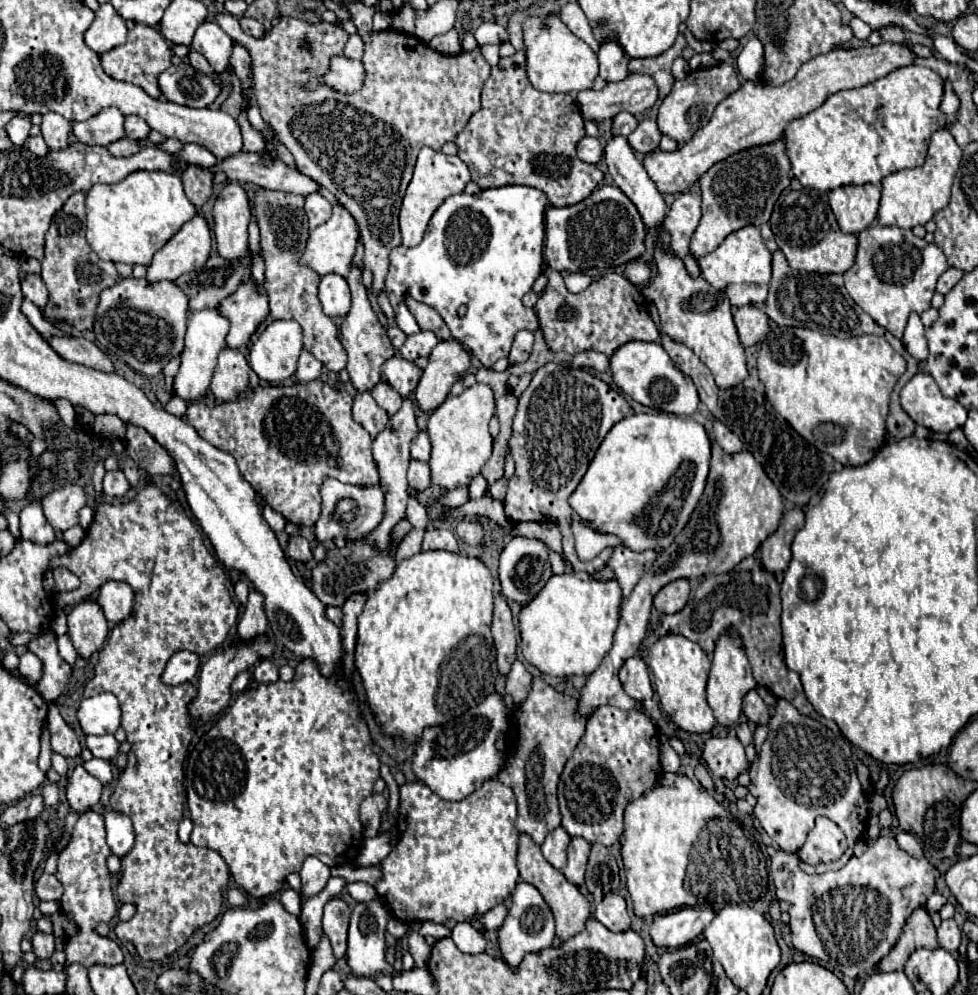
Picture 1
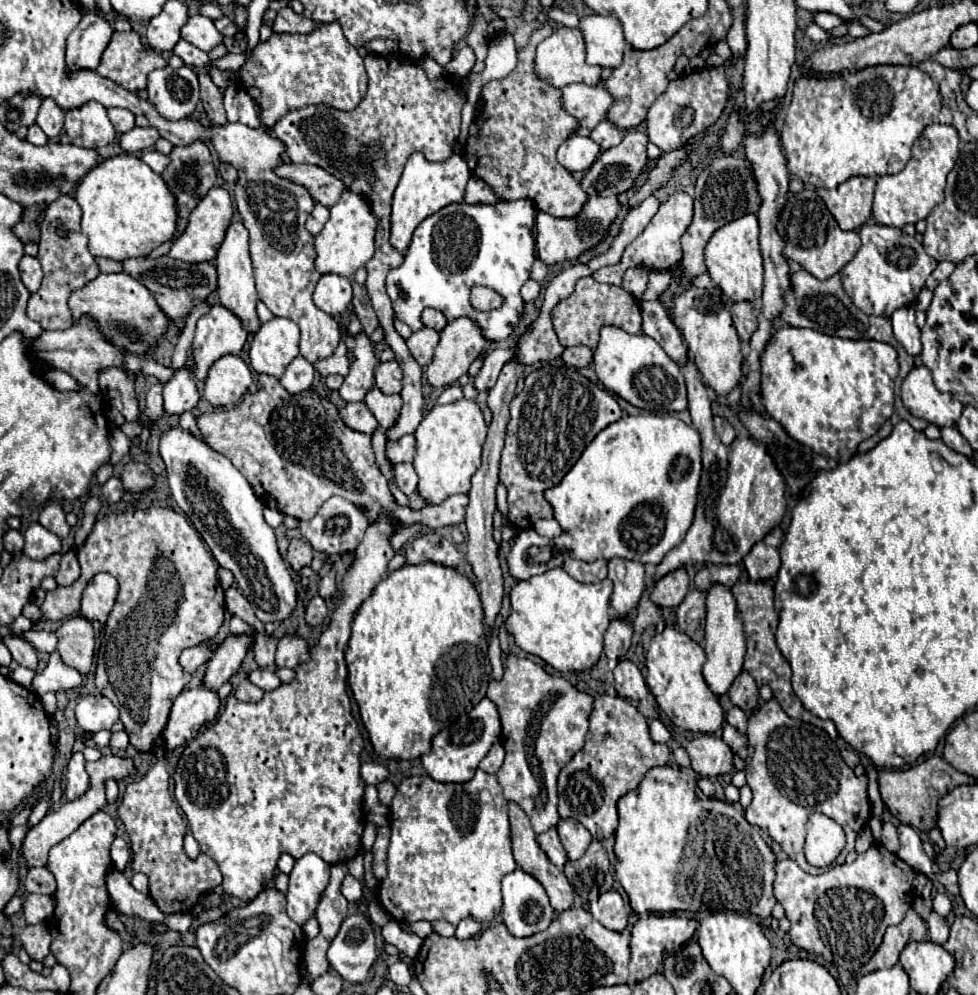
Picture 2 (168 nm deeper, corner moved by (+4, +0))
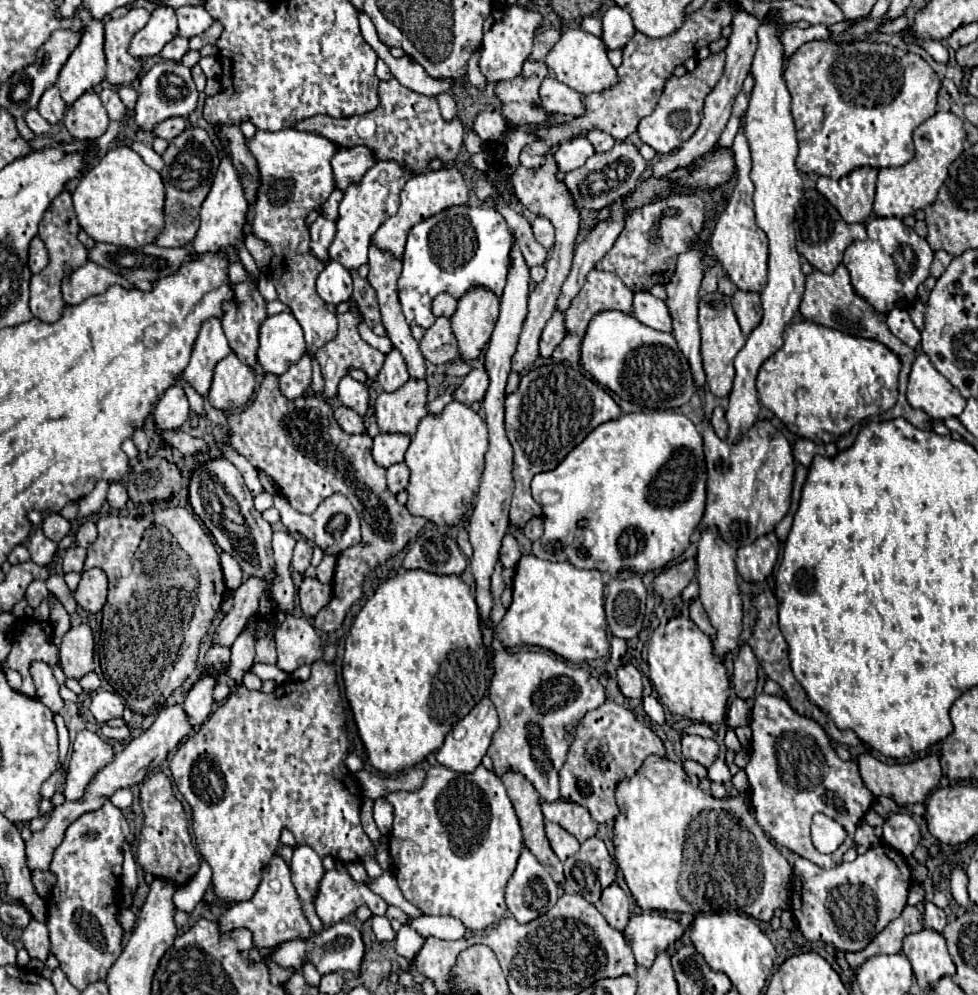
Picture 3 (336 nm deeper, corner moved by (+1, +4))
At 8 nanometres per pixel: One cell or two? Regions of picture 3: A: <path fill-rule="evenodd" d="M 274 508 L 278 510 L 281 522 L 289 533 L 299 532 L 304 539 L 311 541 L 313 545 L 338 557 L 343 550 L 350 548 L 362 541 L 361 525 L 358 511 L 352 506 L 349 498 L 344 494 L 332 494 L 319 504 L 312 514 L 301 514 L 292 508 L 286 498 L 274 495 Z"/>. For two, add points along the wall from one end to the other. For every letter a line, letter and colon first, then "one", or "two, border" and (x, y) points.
A: one

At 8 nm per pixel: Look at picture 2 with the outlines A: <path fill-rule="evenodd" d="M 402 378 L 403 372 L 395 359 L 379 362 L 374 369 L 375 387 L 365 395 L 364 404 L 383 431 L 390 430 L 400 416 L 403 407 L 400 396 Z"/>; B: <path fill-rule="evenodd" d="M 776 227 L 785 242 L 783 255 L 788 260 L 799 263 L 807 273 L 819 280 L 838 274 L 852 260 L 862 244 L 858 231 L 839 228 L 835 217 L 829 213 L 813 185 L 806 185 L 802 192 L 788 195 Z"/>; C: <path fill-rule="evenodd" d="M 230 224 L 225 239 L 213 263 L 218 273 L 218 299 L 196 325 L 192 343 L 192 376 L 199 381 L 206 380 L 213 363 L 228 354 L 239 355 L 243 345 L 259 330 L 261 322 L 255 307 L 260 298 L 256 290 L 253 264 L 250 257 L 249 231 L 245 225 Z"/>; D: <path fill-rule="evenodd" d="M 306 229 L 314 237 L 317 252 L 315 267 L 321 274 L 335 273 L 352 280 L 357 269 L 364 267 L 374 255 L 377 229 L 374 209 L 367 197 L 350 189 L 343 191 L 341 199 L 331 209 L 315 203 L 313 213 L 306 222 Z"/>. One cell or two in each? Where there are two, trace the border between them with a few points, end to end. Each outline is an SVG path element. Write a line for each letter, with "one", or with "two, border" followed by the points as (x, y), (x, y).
A: two, border (375, 387), (378, 387), (387, 394), (399, 393)
B: one
C: two, border (217, 301), (239, 321), (250, 338)
D: two, border (330, 209), (329, 217), (324, 226), (317, 235), (313, 236)

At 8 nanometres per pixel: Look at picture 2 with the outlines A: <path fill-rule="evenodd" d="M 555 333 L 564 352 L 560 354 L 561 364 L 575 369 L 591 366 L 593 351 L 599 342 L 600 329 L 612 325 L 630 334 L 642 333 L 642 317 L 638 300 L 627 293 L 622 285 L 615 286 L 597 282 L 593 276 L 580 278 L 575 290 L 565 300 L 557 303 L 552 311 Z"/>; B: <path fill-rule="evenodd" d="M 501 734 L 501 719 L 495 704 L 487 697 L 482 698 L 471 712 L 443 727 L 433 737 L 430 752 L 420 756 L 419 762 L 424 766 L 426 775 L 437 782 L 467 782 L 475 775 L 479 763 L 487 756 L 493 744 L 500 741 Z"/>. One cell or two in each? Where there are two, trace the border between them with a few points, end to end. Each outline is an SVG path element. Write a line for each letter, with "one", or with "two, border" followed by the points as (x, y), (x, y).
A: two, border (564, 347), (582, 344), (591, 350)
B: one

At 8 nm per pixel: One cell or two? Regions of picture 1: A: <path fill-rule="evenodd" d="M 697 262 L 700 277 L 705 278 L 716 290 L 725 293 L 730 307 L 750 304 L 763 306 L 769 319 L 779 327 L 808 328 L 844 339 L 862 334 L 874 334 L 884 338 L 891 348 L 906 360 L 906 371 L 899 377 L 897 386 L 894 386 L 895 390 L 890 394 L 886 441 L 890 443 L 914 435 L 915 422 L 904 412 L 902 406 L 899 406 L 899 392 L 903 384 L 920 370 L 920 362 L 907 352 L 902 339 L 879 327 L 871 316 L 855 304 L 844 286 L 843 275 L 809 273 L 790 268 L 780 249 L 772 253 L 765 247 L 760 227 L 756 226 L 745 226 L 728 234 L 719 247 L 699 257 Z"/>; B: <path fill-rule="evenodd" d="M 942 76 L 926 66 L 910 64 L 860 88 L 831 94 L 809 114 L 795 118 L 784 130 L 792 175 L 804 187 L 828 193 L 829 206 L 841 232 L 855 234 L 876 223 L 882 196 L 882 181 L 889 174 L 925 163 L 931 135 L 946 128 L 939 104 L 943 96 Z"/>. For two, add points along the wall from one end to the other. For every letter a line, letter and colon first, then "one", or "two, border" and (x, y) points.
A: two, border (772, 253), (771, 277), (763, 305)
B: two, border (880, 188), (873, 183), (847, 184), (840, 185), (828, 193)

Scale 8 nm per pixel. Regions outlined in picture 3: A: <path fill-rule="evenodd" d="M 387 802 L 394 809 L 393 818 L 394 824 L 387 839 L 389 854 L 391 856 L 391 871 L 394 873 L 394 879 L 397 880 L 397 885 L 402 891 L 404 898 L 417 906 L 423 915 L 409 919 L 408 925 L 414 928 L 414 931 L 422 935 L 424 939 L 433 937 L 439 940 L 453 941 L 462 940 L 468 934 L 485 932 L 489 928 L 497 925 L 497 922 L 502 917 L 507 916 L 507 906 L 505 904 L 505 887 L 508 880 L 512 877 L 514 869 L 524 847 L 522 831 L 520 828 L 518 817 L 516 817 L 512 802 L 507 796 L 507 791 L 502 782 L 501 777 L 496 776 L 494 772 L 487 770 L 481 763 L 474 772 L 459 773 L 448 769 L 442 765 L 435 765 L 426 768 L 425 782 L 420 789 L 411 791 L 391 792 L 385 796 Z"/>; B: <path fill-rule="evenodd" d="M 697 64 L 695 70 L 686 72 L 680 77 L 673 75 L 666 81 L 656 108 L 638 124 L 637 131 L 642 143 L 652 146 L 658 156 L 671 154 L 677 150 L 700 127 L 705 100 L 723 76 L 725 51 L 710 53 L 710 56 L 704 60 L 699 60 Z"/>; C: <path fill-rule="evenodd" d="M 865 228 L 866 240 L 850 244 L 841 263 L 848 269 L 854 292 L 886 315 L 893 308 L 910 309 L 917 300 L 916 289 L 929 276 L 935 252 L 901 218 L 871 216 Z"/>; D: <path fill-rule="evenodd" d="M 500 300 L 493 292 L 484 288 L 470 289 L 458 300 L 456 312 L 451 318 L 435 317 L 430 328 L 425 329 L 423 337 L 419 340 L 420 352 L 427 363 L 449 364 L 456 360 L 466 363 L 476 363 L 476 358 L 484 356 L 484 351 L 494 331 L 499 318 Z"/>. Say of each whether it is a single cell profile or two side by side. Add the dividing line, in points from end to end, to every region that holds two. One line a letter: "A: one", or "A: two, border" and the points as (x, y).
A: two, border (423, 915), (451, 915), (461, 922), (468, 933)
B: one
C: one
D: two, border (449, 319), (454, 339), (458, 359)

